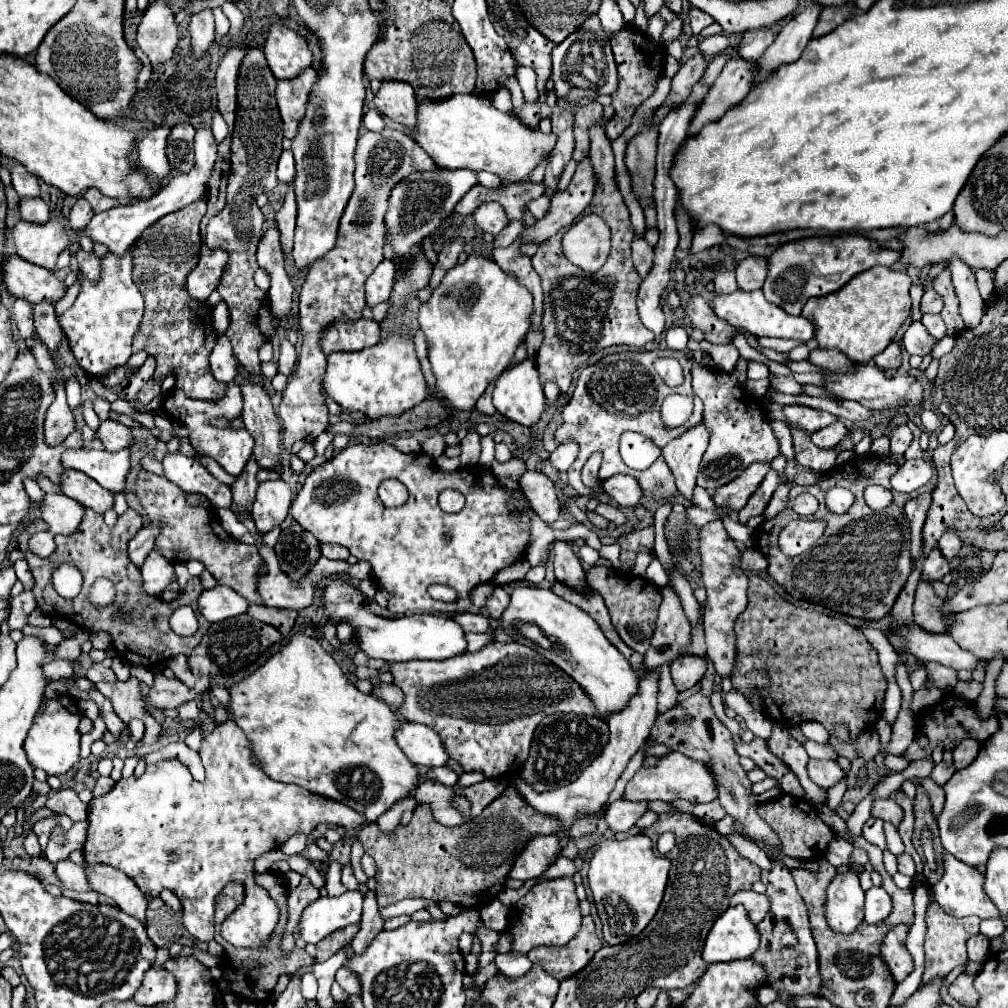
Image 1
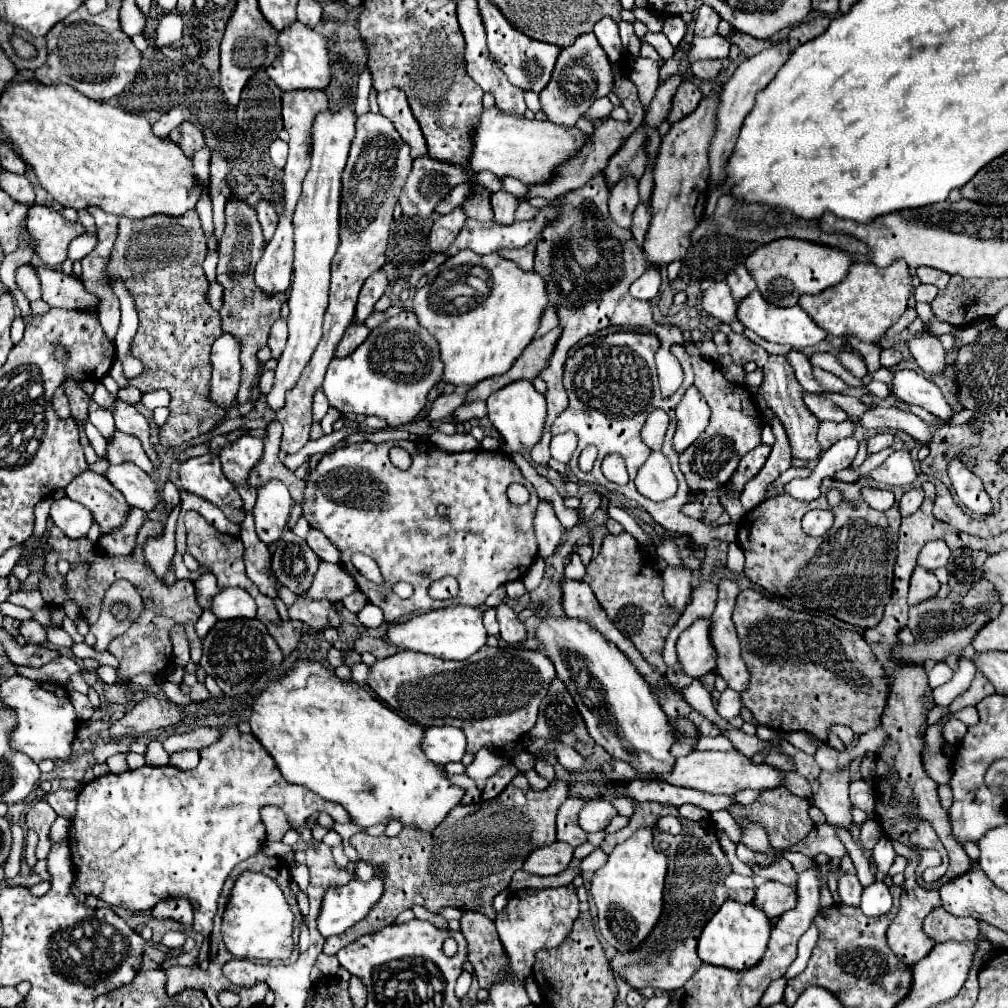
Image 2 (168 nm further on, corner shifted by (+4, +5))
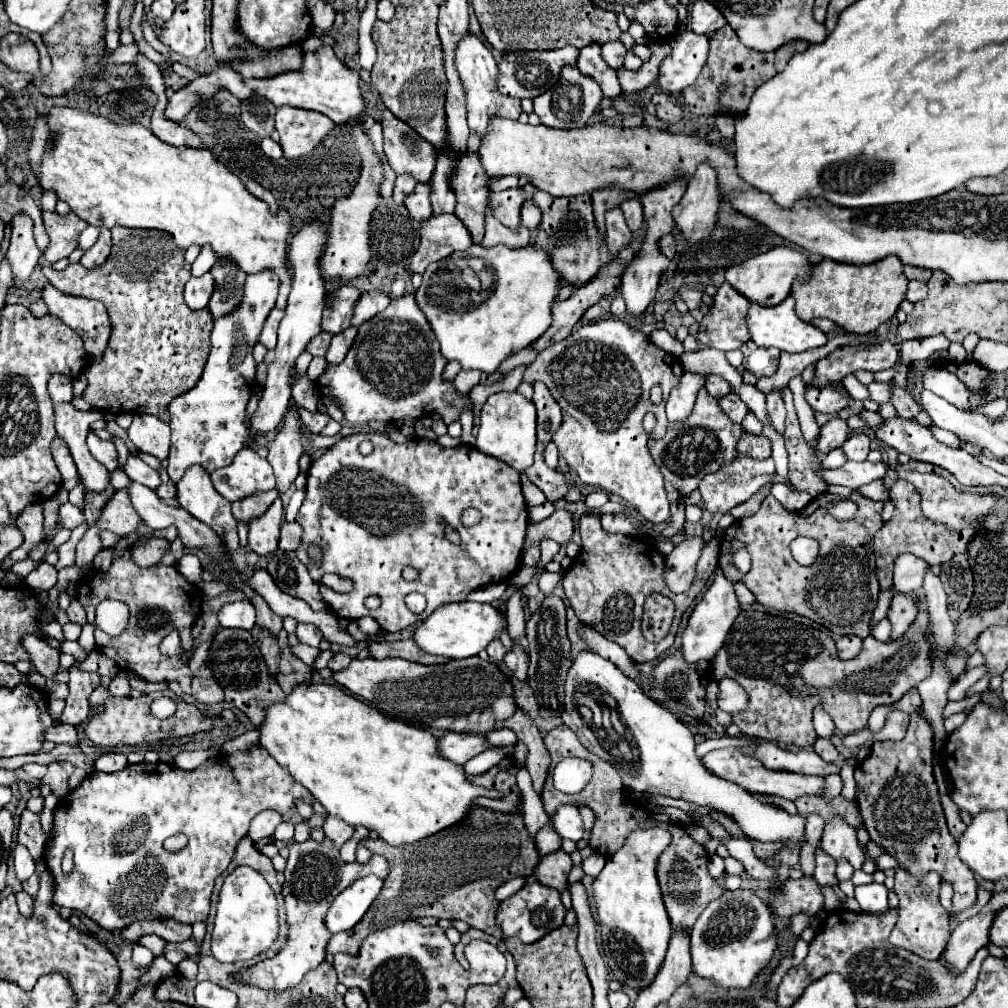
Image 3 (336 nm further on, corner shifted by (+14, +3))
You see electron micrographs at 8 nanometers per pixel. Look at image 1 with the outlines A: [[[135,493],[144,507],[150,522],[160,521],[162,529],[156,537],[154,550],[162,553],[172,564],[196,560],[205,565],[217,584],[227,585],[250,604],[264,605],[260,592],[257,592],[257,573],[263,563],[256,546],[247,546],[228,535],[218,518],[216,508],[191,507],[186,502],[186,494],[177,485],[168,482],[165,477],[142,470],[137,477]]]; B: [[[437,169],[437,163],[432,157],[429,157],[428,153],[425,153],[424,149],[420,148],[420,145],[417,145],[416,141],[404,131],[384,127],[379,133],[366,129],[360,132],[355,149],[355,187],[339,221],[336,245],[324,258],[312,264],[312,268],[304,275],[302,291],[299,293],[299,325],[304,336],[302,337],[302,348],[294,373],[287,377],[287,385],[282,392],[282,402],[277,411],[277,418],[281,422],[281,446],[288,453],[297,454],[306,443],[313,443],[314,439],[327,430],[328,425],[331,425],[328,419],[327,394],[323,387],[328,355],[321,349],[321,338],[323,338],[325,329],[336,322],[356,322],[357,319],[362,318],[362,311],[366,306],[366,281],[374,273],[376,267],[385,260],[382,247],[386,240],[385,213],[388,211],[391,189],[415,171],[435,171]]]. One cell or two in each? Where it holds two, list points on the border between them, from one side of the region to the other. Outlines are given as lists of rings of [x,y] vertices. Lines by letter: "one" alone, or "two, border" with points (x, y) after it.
A: one
B: one

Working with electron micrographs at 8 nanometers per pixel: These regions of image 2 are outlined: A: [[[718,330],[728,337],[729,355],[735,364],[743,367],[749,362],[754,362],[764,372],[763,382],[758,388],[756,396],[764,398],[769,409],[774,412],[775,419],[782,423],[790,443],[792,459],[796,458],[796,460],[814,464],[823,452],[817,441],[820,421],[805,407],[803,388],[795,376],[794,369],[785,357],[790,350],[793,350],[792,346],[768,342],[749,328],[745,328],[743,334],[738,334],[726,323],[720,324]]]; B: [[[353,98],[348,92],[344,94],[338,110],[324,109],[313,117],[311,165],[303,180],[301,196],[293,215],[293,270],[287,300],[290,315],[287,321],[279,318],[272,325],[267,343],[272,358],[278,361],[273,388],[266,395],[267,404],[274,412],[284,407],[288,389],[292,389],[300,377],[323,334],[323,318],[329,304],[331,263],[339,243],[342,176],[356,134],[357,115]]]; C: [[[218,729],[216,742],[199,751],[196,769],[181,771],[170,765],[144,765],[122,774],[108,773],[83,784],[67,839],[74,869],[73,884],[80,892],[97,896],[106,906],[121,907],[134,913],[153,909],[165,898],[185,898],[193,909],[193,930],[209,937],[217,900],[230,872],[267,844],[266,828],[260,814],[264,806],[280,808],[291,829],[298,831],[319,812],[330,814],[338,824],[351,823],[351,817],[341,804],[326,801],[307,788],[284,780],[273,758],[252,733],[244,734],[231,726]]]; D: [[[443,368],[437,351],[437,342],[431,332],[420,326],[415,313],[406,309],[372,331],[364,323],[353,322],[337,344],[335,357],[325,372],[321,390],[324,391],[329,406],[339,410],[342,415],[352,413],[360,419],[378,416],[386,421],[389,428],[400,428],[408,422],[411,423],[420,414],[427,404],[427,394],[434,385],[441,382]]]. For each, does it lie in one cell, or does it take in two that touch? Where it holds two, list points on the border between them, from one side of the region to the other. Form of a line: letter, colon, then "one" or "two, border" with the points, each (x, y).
A: two, border (743, 335), (763, 347), (769, 353), (775, 355), (782, 354), (784, 356)
B: two, border (287, 321), (287, 341), (278, 360)
C: one
D: two, border (370, 330), (368, 336), (352, 351), (345, 356), (335, 357)

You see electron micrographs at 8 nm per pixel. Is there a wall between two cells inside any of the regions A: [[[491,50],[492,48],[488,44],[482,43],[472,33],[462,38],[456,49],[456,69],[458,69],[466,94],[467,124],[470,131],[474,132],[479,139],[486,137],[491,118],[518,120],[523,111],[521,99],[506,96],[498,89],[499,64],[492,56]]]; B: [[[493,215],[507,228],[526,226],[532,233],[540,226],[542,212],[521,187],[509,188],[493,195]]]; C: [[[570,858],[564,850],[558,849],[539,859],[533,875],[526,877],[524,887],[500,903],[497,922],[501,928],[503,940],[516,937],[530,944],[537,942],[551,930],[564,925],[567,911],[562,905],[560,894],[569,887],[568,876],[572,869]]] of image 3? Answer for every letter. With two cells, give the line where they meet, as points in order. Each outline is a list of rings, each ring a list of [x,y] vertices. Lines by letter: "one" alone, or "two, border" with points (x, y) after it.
A: one
B: two, border (528, 198), (520, 208), (521, 224)
C: two, border (533, 875), (540, 882), (561, 891)

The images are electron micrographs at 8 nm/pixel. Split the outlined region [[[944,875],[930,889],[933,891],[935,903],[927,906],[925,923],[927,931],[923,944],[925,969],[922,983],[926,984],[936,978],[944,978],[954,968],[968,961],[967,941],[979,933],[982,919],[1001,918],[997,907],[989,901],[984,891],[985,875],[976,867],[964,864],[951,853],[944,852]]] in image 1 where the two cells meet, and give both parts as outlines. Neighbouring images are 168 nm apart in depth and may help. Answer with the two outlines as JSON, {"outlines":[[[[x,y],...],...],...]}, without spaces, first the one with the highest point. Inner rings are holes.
{"outlines":[[[[944,852],[943,854],[944,875],[934,886],[930,887],[936,904],[940,905],[945,912],[959,918],[968,916],[976,916],[980,920],[990,917],[1001,918],[1001,913],[998,912],[992,901],[989,901],[984,891],[985,875],[982,875],[976,867],[956,859],[951,853]]],[[[931,903],[927,906],[925,923],[927,931],[923,944],[925,969],[922,983],[926,984],[936,978],[944,978],[954,968],[964,965],[968,961],[967,941],[979,933],[981,920],[976,916],[959,918],[952,916],[940,908],[940,905]]]]}

